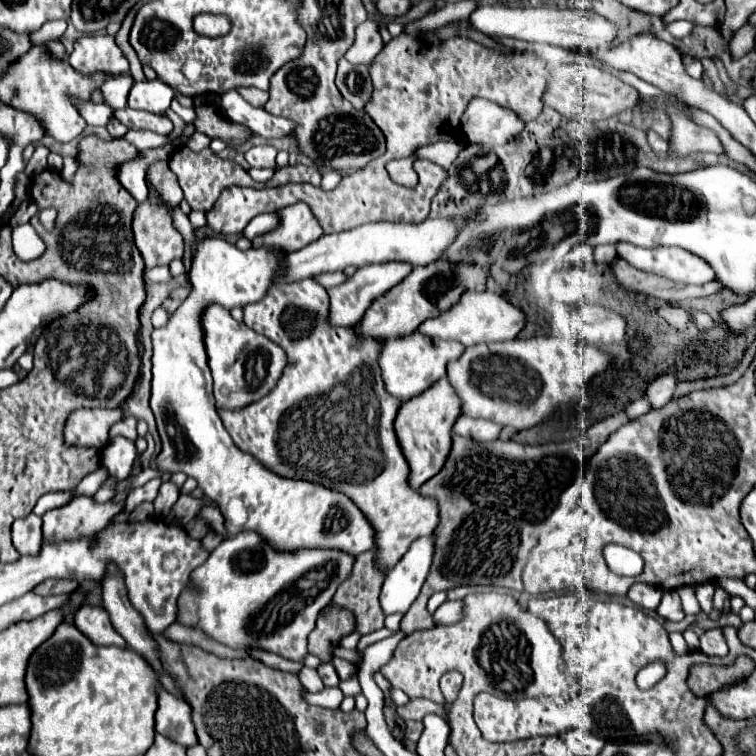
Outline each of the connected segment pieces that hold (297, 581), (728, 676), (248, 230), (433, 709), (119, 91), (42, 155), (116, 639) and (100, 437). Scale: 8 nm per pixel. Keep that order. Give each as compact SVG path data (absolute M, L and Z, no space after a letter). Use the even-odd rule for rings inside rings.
M241 531L237 533L235 537L229 537L225 539L217 549L211 551L209 559L197 567L193 571L193 585L197 591L193 589L187 589L183 591L181 599L179 599L179 623L185 623L185 625L193 625L193 627L201 627L207 635L213 635L213 639L217 639L219 643L227 643L229 647L237 647L237 649L247 649L247 647L259 647L259 649L265 649L265 651L271 651L271 653L277 653L285 659L291 659L291 661L303 661L305 655L307 655L307 635L313 631L315 627L315 619L317 619L317 613L331 601L331 597L335 595L337 587L351 575L351 569L353 569L353 563L355 563L355 557L349 555L349 553L343 553L339 549L299 549L299 551L277 551L273 547L269 547L269 543L265 543L261 539L259 533L255 531Z
M741 657L729 667L715 667L715 665L697 665L693 667L691 675L688 676L687 683L691 685L691 691L701 697L709 697L711 693L721 691L723 687L739 685L745 681L751 671L755 669L753 659Z
M265 213L265 215L257 215L252 219L243 231L243 235L252 240L253 235L259 235L263 231L269 231L269 227L277 225L277 217L273 213Z
M413 699L413 701L409 701L405 707L399 707L397 711L399 711L401 719L405 719L405 721L409 721L409 719L421 721L427 713L437 713L437 715L441 715L448 723L445 707L433 703L433 701L427 701L427 699Z
M121 75L121 77L113 77L109 81L105 81L101 85L101 91L107 99L107 105L111 109L123 109L127 107L127 95L131 91L133 85L133 77L131 75Z
M37 145L33 157L29 159L29 163L25 167L25 173L31 177L33 173L37 175L41 169L47 169L47 155L49 155L49 149L45 145Z
M83 605L73 615L73 621L75 621L75 627L79 631L83 631L89 639L93 639L93 643L97 643L97 645L127 647L127 643L121 639L121 635L117 635L117 631L113 631L113 625L109 623L109 615L103 607Z
M123 405L109 411L109 409L77 409L69 415L65 425L65 443L75 447L95 447L101 449L109 441L109 429L123 417Z

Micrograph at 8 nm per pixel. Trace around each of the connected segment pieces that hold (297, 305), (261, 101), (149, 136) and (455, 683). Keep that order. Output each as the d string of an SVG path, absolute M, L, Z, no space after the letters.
M311 279L297 283L273 283L261 301L247 305L243 309L245 325L265 337L267 327L277 329L273 341L285 349L287 365L275 389L271 389L261 401L235 411L219 409L219 417L233 443L273 473L309 479L353 499L353 503L357 503L357 507L373 523L377 533L379 565L389 571L407 553L409 545L417 537L431 535L435 531L439 525L439 505L437 499L425 497L409 485L409 463L401 451L393 427L403 401L385 391L377 363L383 343L369 335L363 341L363 335L357 333L355 327L333 327L327 323L327 317L329 305L325 305L325 289Z
M243 87L243 89L237 89L241 93L243 99L247 99L247 103L251 103L253 107L263 107L269 99L269 95L265 91L257 91L257 89L251 89L251 87Z
M129 131L125 135L125 139L129 143L133 143L139 151L147 151L147 149L155 149L155 147L163 147L163 145L179 145L178 138L170 139L166 136L157 135L157 133L149 133L149 131Z
M449 671L441 677L441 693L447 703L453 703L457 699L457 691L461 689L463 675L459 671Z

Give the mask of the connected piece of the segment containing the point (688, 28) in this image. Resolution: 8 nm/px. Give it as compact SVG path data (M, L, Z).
M673 21L673 23L667 25L667 29L669 29L669 33L671 33L673 37L685 37L685 35L689 35L695 27L697 27L697 25L691 23L691 21Z

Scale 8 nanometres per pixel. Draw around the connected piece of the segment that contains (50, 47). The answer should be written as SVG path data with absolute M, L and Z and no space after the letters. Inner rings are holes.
M57 39L57 41L47 41L43 45L47 49L47 53L53 57L53 59L67 59L67 53L65 53L65 47L63 43Z

